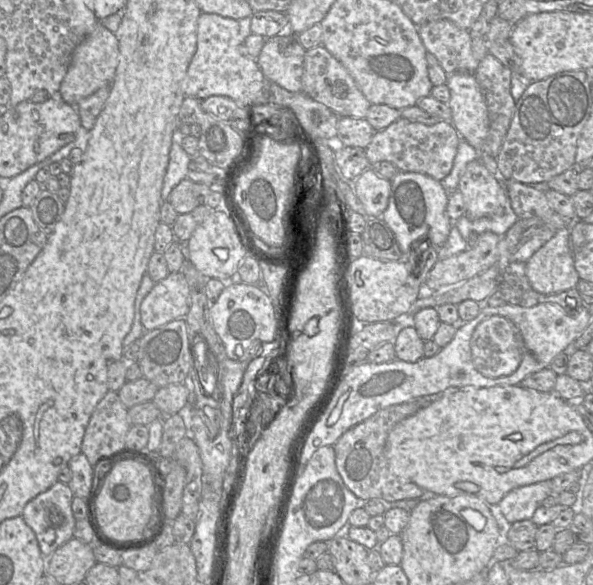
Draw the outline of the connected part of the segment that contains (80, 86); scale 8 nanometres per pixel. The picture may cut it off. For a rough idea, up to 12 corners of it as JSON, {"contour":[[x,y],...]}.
{"contour":[[101,24],[74,49],[59,95],[76,105],[111,86],[117,36]]}

